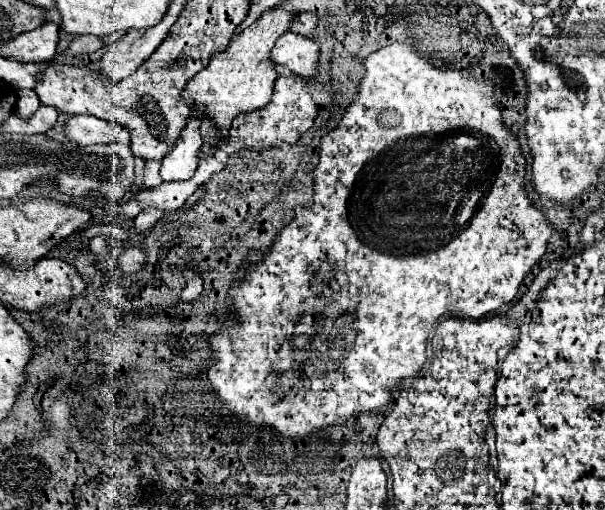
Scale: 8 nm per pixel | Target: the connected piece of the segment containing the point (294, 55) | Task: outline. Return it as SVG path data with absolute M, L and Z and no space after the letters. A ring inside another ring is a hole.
M284 32L274 44L270 52L270 60L274 64L286 66L294 74L314 76L318 62L318 46L310 38Z

